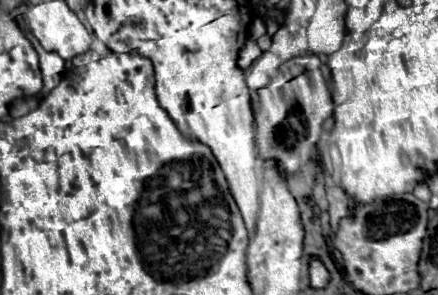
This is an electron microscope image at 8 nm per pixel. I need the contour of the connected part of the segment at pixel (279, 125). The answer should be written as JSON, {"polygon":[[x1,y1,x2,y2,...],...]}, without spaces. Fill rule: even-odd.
{"polygon":[[302,56,284,64,288,72,272,80,266,88,258,90,256,112,256,148,262,162,274,160,282,174,294,174,304,168,322,136,322,122,332,116,334,102,328,84,320,72,318,56],[302,70,302,72,300,72],[296,74,296,76,292,76]]}

